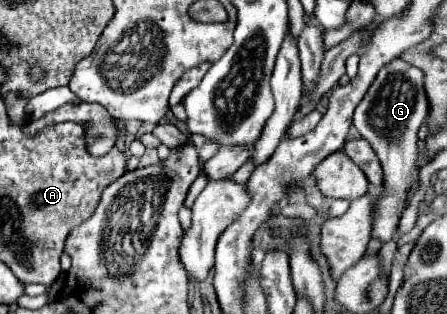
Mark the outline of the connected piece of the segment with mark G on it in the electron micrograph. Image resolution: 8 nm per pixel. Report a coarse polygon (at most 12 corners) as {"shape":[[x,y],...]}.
{"shape":[[388,62],[354,112],[384,168],[372,236],[388,242],[418,182],[422,72]]}

